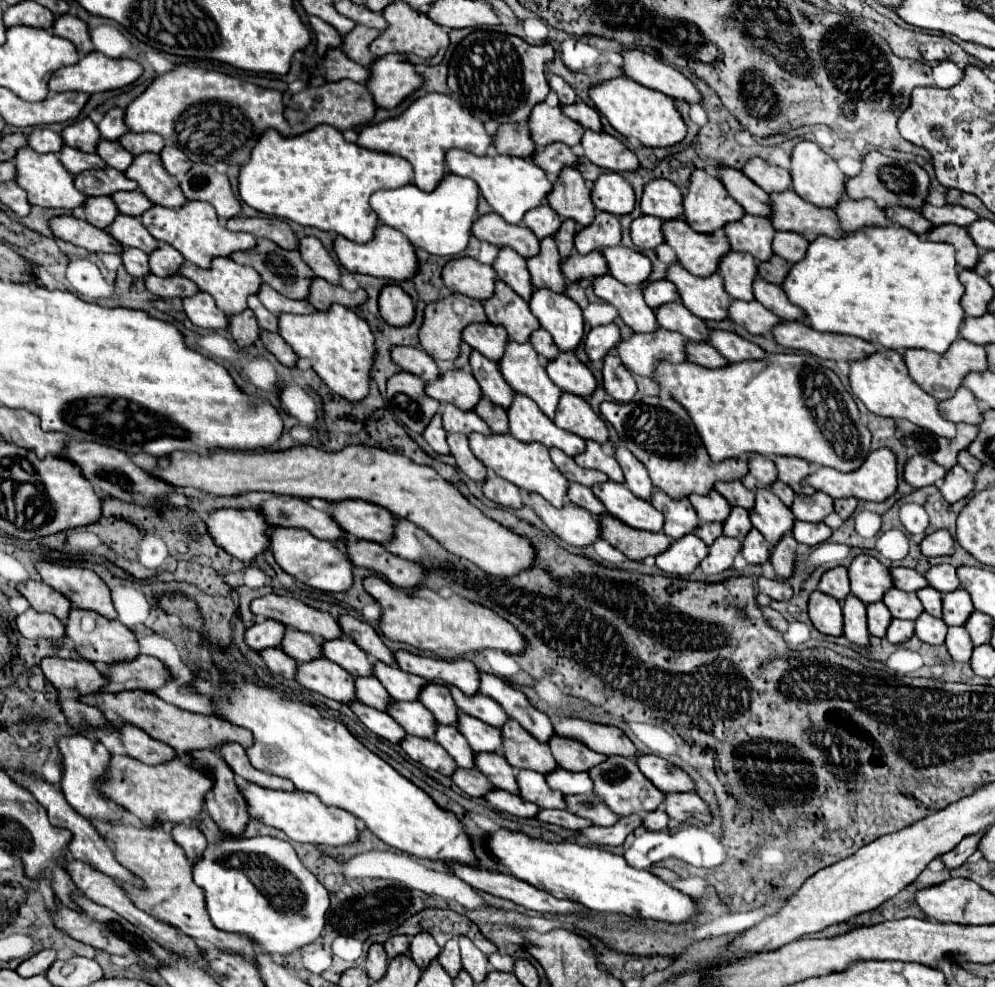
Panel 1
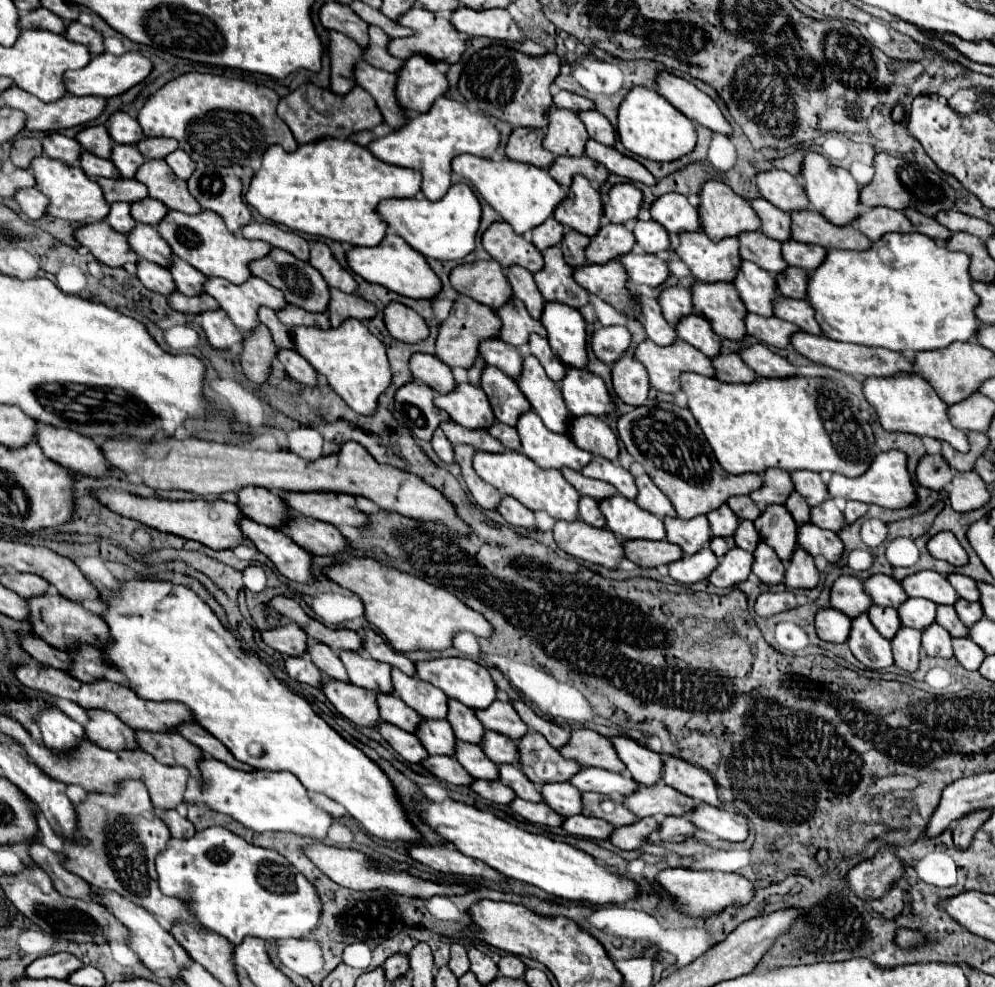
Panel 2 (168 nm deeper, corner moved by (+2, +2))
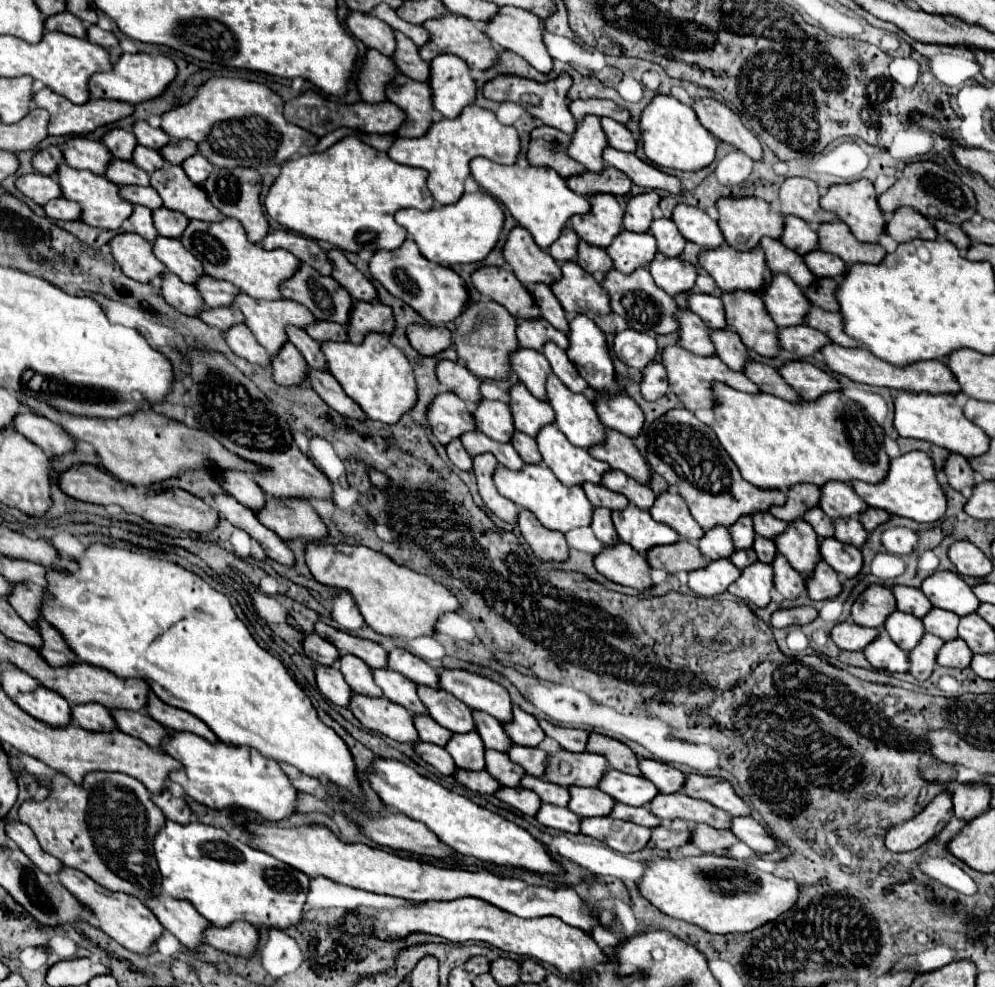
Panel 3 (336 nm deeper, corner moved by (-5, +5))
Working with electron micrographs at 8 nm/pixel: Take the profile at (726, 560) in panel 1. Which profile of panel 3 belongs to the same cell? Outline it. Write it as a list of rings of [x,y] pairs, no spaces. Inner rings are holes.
[[[754,562],[742,568],[740,578],[728,586],[730,594],[754,602],[758,606],[766,606],[770,602],[770,590],[772,590],[772,566],[764,562]]]

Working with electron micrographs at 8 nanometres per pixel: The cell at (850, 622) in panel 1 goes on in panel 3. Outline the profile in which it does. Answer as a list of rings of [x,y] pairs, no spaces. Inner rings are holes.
[[[878,628],[878,636],[864,648],[866,660],[876,668],[876,670],[886,670],[886,672],[908,672],[908,654],[892,642],[888,632]]]

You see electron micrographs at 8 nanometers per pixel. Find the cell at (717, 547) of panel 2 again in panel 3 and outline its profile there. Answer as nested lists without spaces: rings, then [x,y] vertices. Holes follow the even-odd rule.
[[[748,548],[748,550],[734,550],[732,556],[730,556],[730,562],[736,564],[738,568],[744,568],[744,566],[756,562],[756,552],[752,548]]]

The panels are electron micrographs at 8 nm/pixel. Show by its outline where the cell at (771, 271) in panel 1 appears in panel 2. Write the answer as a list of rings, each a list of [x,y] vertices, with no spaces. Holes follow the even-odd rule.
[[[787,267],[787,271],[775,275],[781,295],[791,299],[805,299],[805,281],[809,281],[807,271],[799,267]]]

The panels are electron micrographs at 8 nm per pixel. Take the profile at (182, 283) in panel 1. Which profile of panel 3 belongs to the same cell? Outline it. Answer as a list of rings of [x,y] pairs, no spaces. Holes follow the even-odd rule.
[[[218,306],[218,308],[204,308],[200,314],[198,314],[206,324],[210,326],[216,326],[220,330],[224,330],[226,326],[230,324],[236,324],[236,322],[242,322],[242,314],[236,306]]]

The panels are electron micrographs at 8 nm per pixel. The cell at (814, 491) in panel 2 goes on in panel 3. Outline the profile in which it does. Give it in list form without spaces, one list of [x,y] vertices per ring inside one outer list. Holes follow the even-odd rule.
[[[826,482],[820,486],[820,504],[818,504],[832,520],[844,518],[844,516],[856,516],[860,510],[868,508],[866,502],[860,502],[856,498],[856,492],[852,490],[850,484],[844,482]]]

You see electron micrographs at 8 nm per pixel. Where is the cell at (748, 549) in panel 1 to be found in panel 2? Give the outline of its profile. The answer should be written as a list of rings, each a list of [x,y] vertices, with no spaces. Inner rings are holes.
[[[759,543],[755,553],[755,563],[753,563],[753,573],[757,575],[757,579],[769,587],[773,585],[779,585],[783,583],[785,579],[785,565],[783,561],[777,557],[777,553],[765,545],[765,543]]]

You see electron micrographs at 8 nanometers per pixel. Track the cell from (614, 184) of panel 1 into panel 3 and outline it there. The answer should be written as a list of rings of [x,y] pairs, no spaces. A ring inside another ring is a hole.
[[[656,192],[630,196],[624,212],[624,228],[632,232],[646,232],[652,222],[652,208],[660,202]]]

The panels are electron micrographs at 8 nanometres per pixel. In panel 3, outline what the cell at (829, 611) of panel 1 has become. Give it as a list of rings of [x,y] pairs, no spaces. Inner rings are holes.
[[[846,620],[846,622],[838,622],[832,628],[830,638],[842,650],[864,650],[864,646],[872,642],[872,638],[876,638],[876,628],[864,628],[858,626],[856,622]]]

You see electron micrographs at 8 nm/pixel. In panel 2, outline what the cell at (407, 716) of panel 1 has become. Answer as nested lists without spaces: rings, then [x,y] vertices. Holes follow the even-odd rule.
[[[423,719],[423,723],[417,729],[417,737],[429,751],[429,755],[453,755],[457,737],[447,721]]]

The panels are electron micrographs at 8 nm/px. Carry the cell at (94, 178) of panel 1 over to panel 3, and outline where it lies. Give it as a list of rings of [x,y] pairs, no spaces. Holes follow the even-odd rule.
[[[120,186],[120,196],[132,204],[148,206],[150,210],[162,206],[162,198],[152,186]]]

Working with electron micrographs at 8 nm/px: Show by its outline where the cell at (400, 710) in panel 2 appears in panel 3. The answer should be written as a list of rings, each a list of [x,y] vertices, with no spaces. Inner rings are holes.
[[[414,716],[414,726],[418,730],[420,740],[438,746],[444,746],[444,742],[448,742],[448,738],[452,736],[452,732],[448,728],[442,728],[432,716]]]

